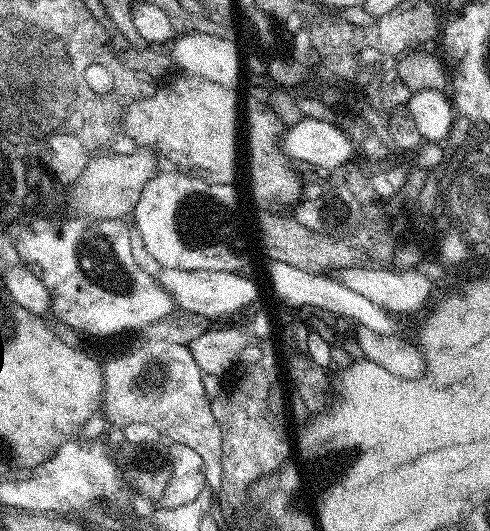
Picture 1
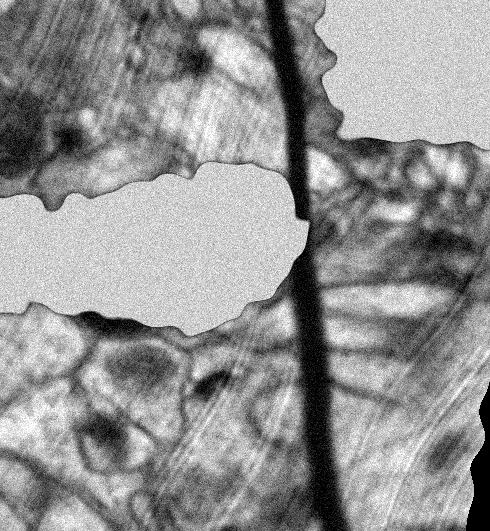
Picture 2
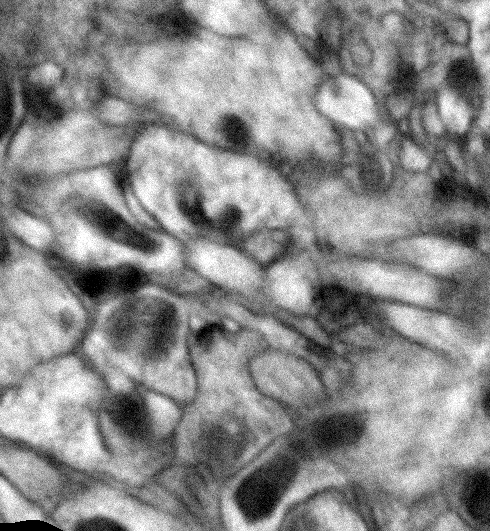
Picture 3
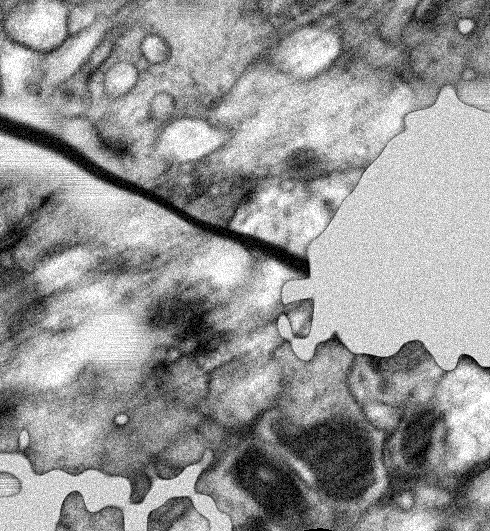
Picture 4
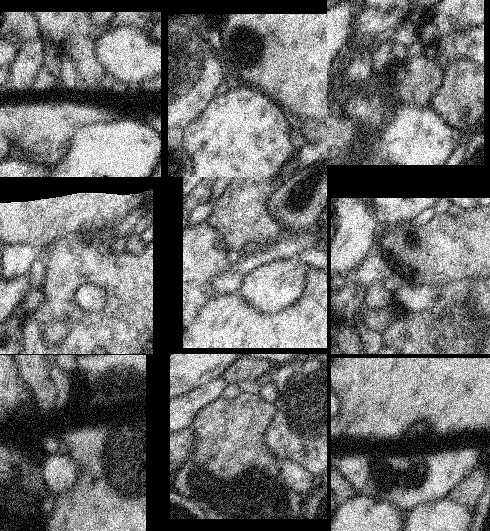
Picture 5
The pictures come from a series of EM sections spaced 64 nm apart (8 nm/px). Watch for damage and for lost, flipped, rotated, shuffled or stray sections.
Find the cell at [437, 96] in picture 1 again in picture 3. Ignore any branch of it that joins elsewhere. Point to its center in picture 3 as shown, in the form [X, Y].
[453, 111]

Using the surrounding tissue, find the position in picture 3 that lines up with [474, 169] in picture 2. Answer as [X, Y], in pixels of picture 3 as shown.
[478, 110]

